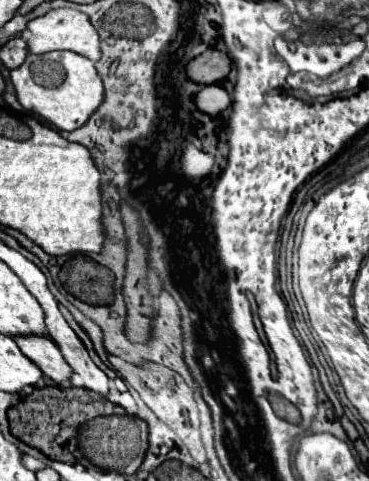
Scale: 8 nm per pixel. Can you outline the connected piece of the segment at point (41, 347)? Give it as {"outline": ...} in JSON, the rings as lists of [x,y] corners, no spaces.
{"outline":[[[17,336],[17,346],[25,350],[27,358],[31,358],[45,376],[55,380],[57,384],[63,384],[71,378],[73,370],[67,364],[67,360],[61,356],[57,344],[51,338],[43,336]]]}

